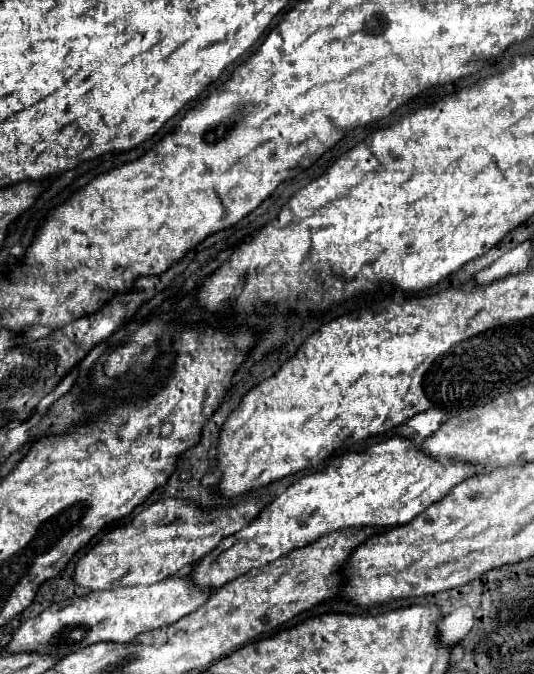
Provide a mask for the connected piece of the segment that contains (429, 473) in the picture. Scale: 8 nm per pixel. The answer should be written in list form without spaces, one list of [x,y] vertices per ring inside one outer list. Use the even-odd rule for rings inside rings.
[[[403,437],[375,443],[363,453],[343,453],[323,471],[305,475],[287,487],[285,493],[261,509],[257,519],[235,535],[225,537],[209,555],[197,561],[189,577],[193,577],[197,587],[219,589],[253,567],[265,567],[293,549],[315,543],[327,533],[361,525],[377,529],[405,525],[467,477],[469,467],[465,463],[433,463],[433,459],[417,455],[417,447]]]

